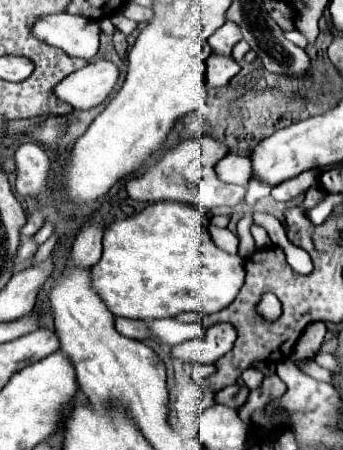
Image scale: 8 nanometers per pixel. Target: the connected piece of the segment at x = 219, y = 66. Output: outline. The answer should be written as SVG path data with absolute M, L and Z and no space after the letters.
M210 55L206 61L206 71L208 71L208 77L206 77L208 89L216 89L216 87L228 85L230 79L240 73L240 65L232 57Z

